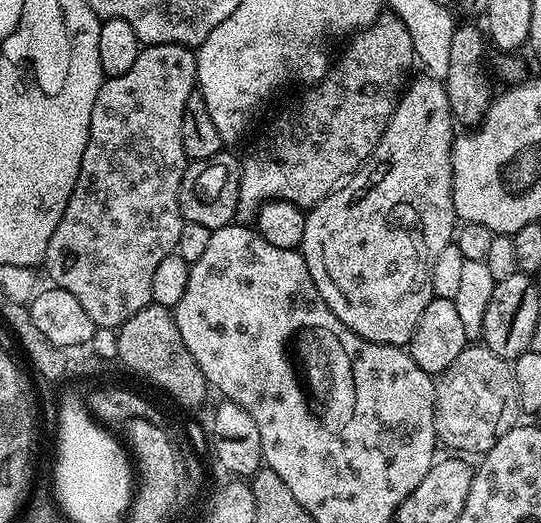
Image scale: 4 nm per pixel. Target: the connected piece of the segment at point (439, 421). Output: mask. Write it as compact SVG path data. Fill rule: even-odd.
M472 343L457 354L453 366L435 380L435 434L440 445L456 448L456 453L489 451L502 436L520 423L515 369L512 361L493 354L482 343Z

